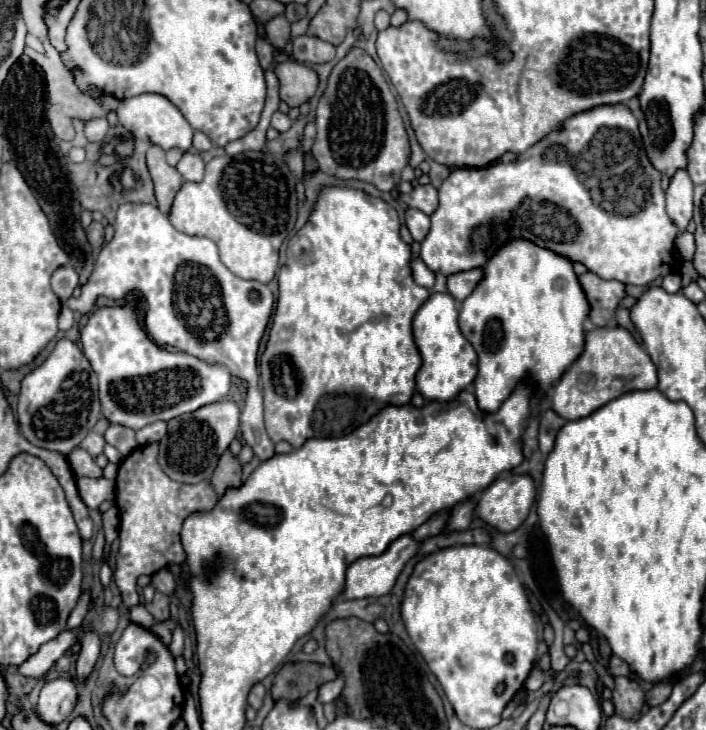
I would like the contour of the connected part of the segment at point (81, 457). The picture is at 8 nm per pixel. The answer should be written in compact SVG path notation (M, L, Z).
M82 447L74 449L70 455L68 455L68 461L70 461L70 467L74 469L74 473L78 477L100 477L102 475L102 469L94 463L94 459L90 457L90 453Z

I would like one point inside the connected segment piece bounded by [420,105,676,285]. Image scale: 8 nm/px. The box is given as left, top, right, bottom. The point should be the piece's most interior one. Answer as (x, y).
(463, 234)

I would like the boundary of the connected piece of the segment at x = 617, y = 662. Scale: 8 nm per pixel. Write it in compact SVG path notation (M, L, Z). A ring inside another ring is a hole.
M614 655L608 659L606 671L608 671L612 677L618 677L618 675L628 675L628 673L630 673L628 665L626 665L626 663L624 663L620 657L614 657Z

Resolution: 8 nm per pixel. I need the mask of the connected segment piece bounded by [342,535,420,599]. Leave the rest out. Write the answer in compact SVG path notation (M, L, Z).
M402 535L382 555L362 557L354 561L346 571L346 587L342 589L342 597L364 599L390 593L406 561L416 555L418 545L420 543L414 541L410 535Z

